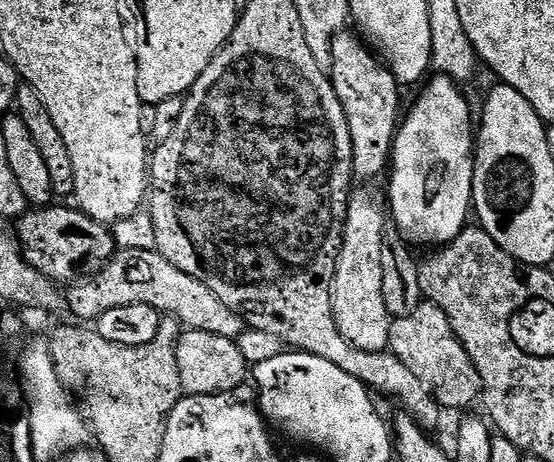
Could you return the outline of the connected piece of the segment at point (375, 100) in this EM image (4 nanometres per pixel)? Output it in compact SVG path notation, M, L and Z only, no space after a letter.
M349 30L333 38L331 75L333 92L345 111L345 124L349 127L347 138L353 143L353 168L361 176L377 176L391 164L393 142L403 116L402 89L389 65L378 59L374 49L364 39L356 40Z

